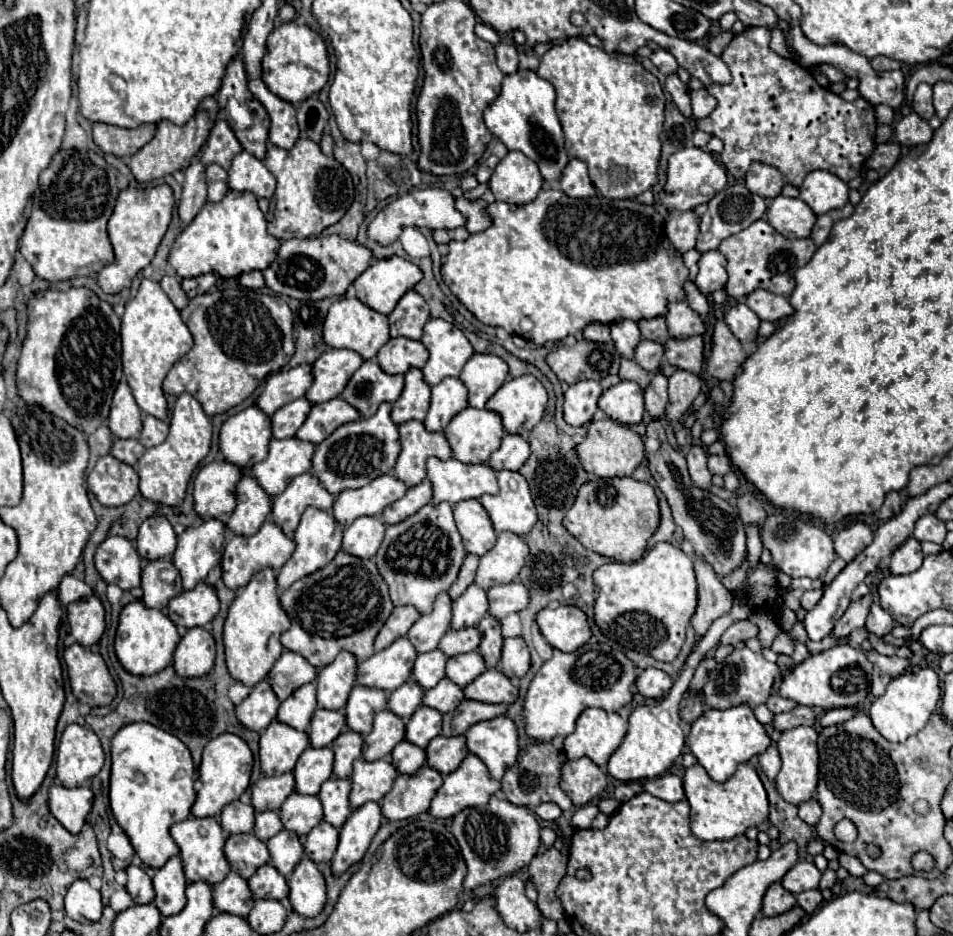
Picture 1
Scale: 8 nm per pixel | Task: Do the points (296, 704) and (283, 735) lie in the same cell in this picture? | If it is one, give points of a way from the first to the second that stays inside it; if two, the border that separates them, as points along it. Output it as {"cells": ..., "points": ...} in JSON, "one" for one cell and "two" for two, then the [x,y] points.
{"cells":"two","points":[[276,719],[278,720],[278,722],[286,724],[286,726],[290,726],[290,728],[294,728],[294,730],[298,730],[298,732],[307,732]]}

